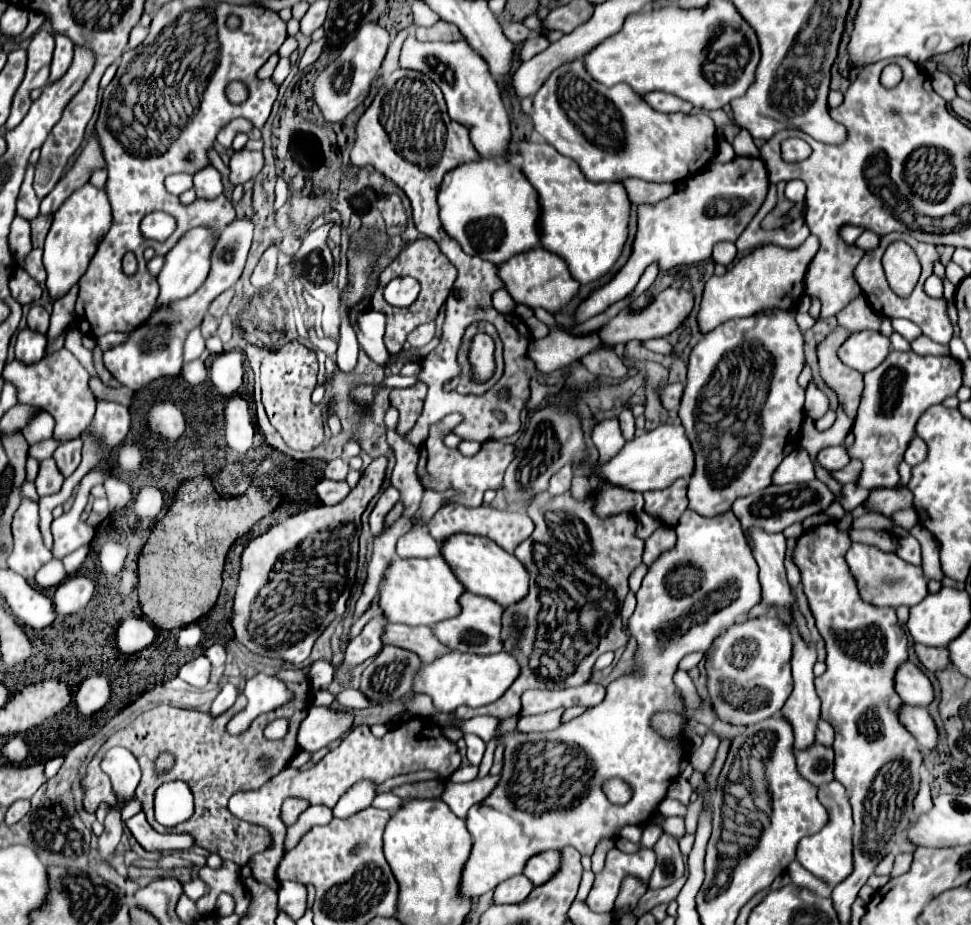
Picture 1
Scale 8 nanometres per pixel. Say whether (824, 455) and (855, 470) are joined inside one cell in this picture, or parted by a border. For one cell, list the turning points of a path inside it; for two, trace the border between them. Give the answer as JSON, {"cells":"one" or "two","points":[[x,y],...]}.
{"cells":"two","points":[[832,471],[842,470],[845,466],[848,466],[851,463],[851,460],[853,458]]}

